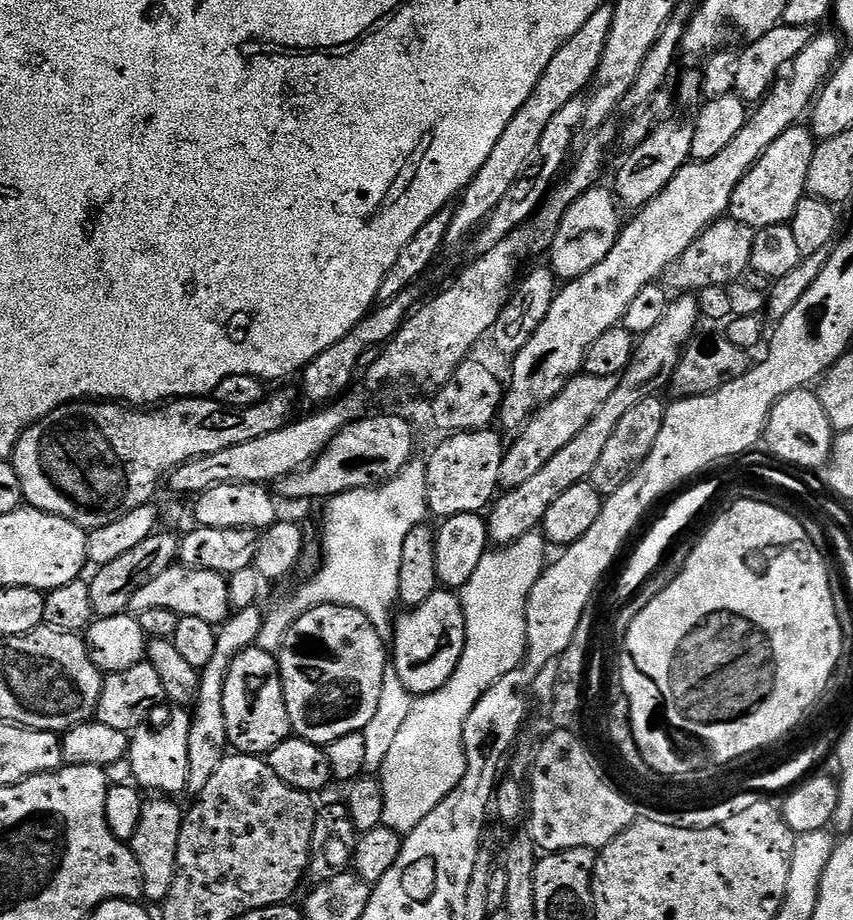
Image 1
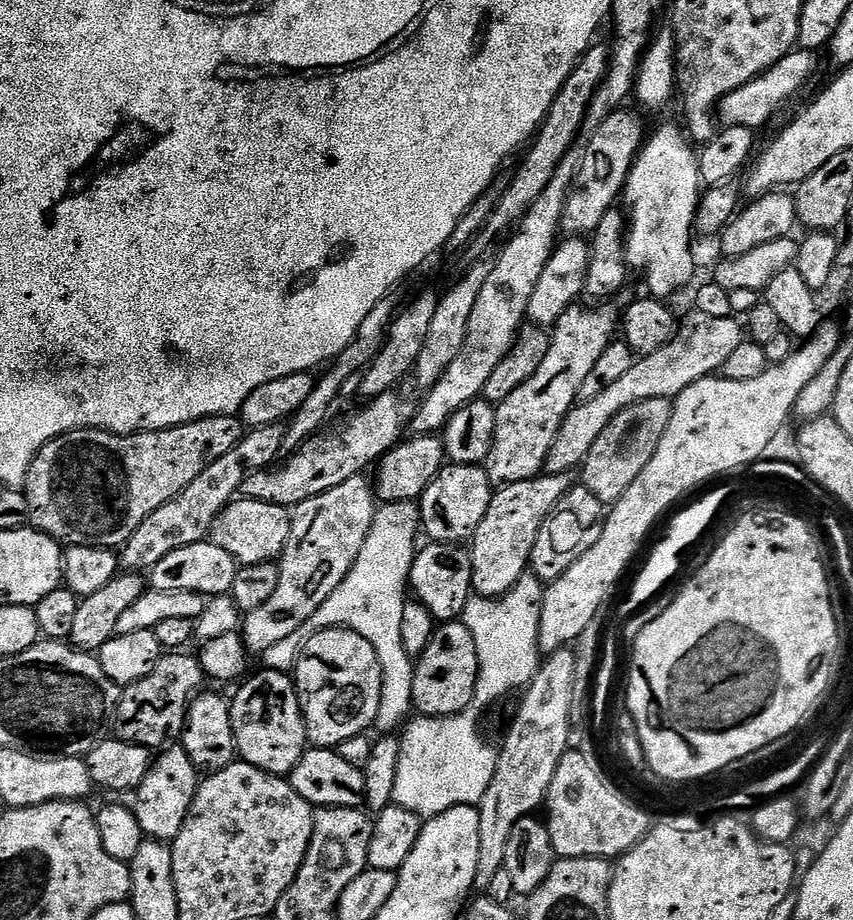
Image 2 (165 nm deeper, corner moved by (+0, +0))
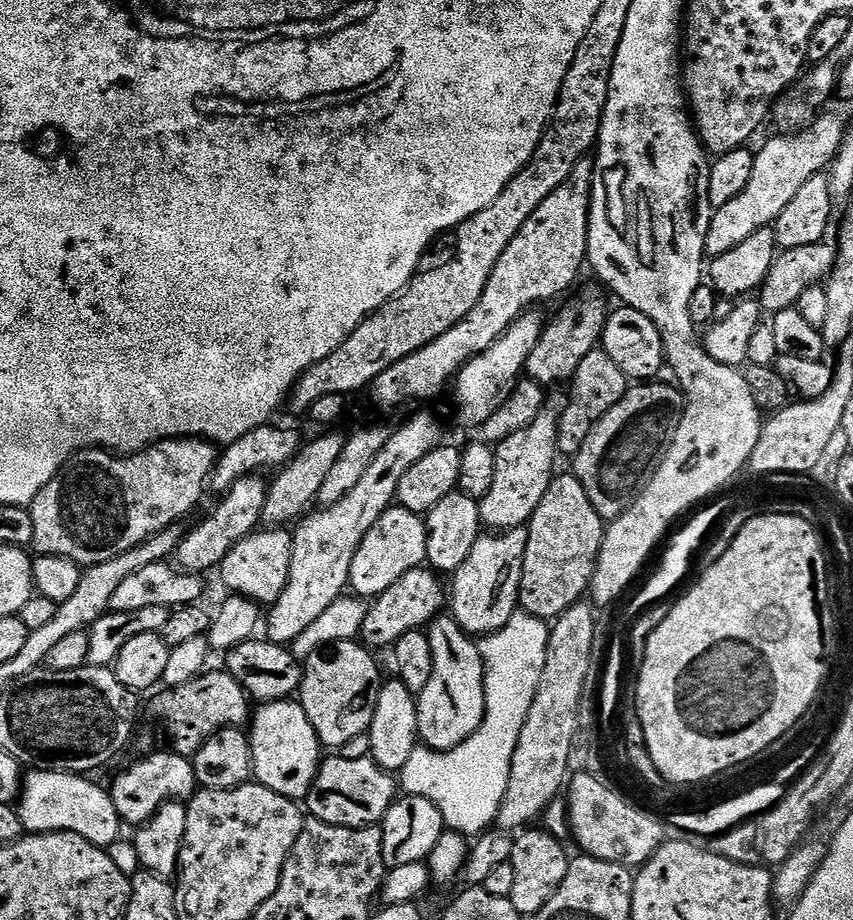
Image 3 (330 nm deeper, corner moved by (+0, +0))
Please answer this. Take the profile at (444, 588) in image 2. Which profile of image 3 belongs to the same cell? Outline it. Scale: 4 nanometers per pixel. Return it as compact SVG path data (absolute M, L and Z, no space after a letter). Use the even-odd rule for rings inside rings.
M421 566L402 574L402 578L394 582L394 586L380 593L367 605L359 639L369 649L377 650L376 648L384 647L387 649L396 644L398 638L402 638L402 634L415 632L431 625L446 608L446 584L439 579L443 580L428 566Z

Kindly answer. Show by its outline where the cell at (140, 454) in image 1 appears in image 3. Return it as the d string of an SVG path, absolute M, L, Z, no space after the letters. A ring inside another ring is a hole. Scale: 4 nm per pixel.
M181 438L178 440L160 440L157 444L151 444L149 448L144 448L141 452L131 454L113 454L107 450L98 448L85 448L76 453L66 461L58 470L58 474L41 490L30 505L30 511L34 518L34 538L31 542L33 549L41 556L61 556L73 560L81 566L97 564L98 562L110 562L110 558L118 558L118 554L126 554L134 546L138 546L143 540L148 540L154 534L166 530L172 525L179 525L183 516L188 516L196 508L196 503L204 496L204 488L209 487L212 471L216 469L218 459L218 448L215 443L203 438Z

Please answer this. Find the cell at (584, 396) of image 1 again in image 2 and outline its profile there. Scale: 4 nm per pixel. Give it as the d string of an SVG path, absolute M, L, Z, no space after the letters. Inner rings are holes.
M695 310L684 321L675 325L674 331L661 348L654 350L654 354L641 356L630 366L627 374L622 374L618 382L606 386L598 398L580 400L572 405L566 414L562 426L558 426L558 434L554 437L554 444L546 454L544 472L547 475L575 473L590 454L590 446L598 439L598 434L610 426L610 418L626 406L634 402L646 402L646 398L666 398L672 400L686 391L691 384L699 380L707 380L713 374L719 373L724 367L726 358L738 350L740 341L745 339L746 332L739 319L710 318L710 314L702 314Z

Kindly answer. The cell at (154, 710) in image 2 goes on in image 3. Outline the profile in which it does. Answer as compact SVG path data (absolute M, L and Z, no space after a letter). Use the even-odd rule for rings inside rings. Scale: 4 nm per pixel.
M205 670L177 688L160 690L155 693L148 712L164 727L168 735L171 751L189 758L196 755L198 750L213 734L223 728L238 728L247 725L250 720L250 697L244 688L226 670L212 672Z

